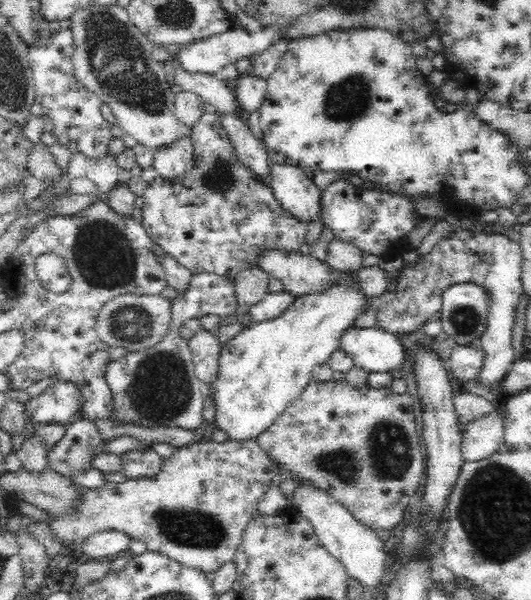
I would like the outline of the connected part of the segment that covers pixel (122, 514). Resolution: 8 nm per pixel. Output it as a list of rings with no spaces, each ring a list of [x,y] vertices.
[[[230,440],[225,441],[225,443],[216,443],[213,441],[189,443],[189,445],[185,445],[185,447],[177,448],[177,451],[175,451],[168,460],[162,461],[162,469],[157,473],[157,476],[137,480],[129,479],[119,484],[107,482],[103,485],[99,485],[99,487],[93,487],[94,489],[83,488],[80,492],[80,501],[76,502],[76,505],[67,514],[51,514],[51,512],[48,512],[51,517],[43,524],[47,524],[49,532],[51,532],[63,546],[69,545],[76,550],[79,550],[79,547],[83,545],[84,541],[94,533],[117,530],[126,533],[133,539],[143,541],[149,551],[164,553],[187,568],[194,568],[205,574],[217,572],[223,565],[233,562],[233,558],[235,557],[234,553],[238,550],[239,545],[241,545],[244,529],[247,527],[249,520],[258,514],[259,501],[268,490],[273,488],[271,484],[272,479],[276,475],[279,475],[279,471],[278,465],[269,459],[255,440]]]

